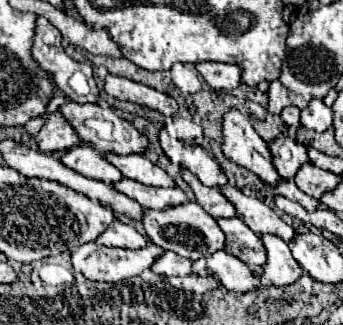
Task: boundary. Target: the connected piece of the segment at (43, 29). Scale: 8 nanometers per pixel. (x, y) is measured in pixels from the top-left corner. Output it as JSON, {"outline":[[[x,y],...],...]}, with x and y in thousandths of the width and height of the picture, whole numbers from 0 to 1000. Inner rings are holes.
{"outline":[[[128,52],[105,58],[93,182],[117,200],[117,212],[128,212],[140,231],[152,231],[169,274],[187,280],[222,317],[280,317],[286,311],[286,274],[280,274],[280,255],[274,255],[274,237],[268,237],[268,206],[257,194],[227,194],[227,188],[216,188],[210,175],[192,169],[192,157],[181,145],[175,95],[157,77],[140,77],[140,65],[128,65]],[[222,218],[245,225],[245,237],[262,262],[257,292],[227,292],[204,268],[204,237]]]}

